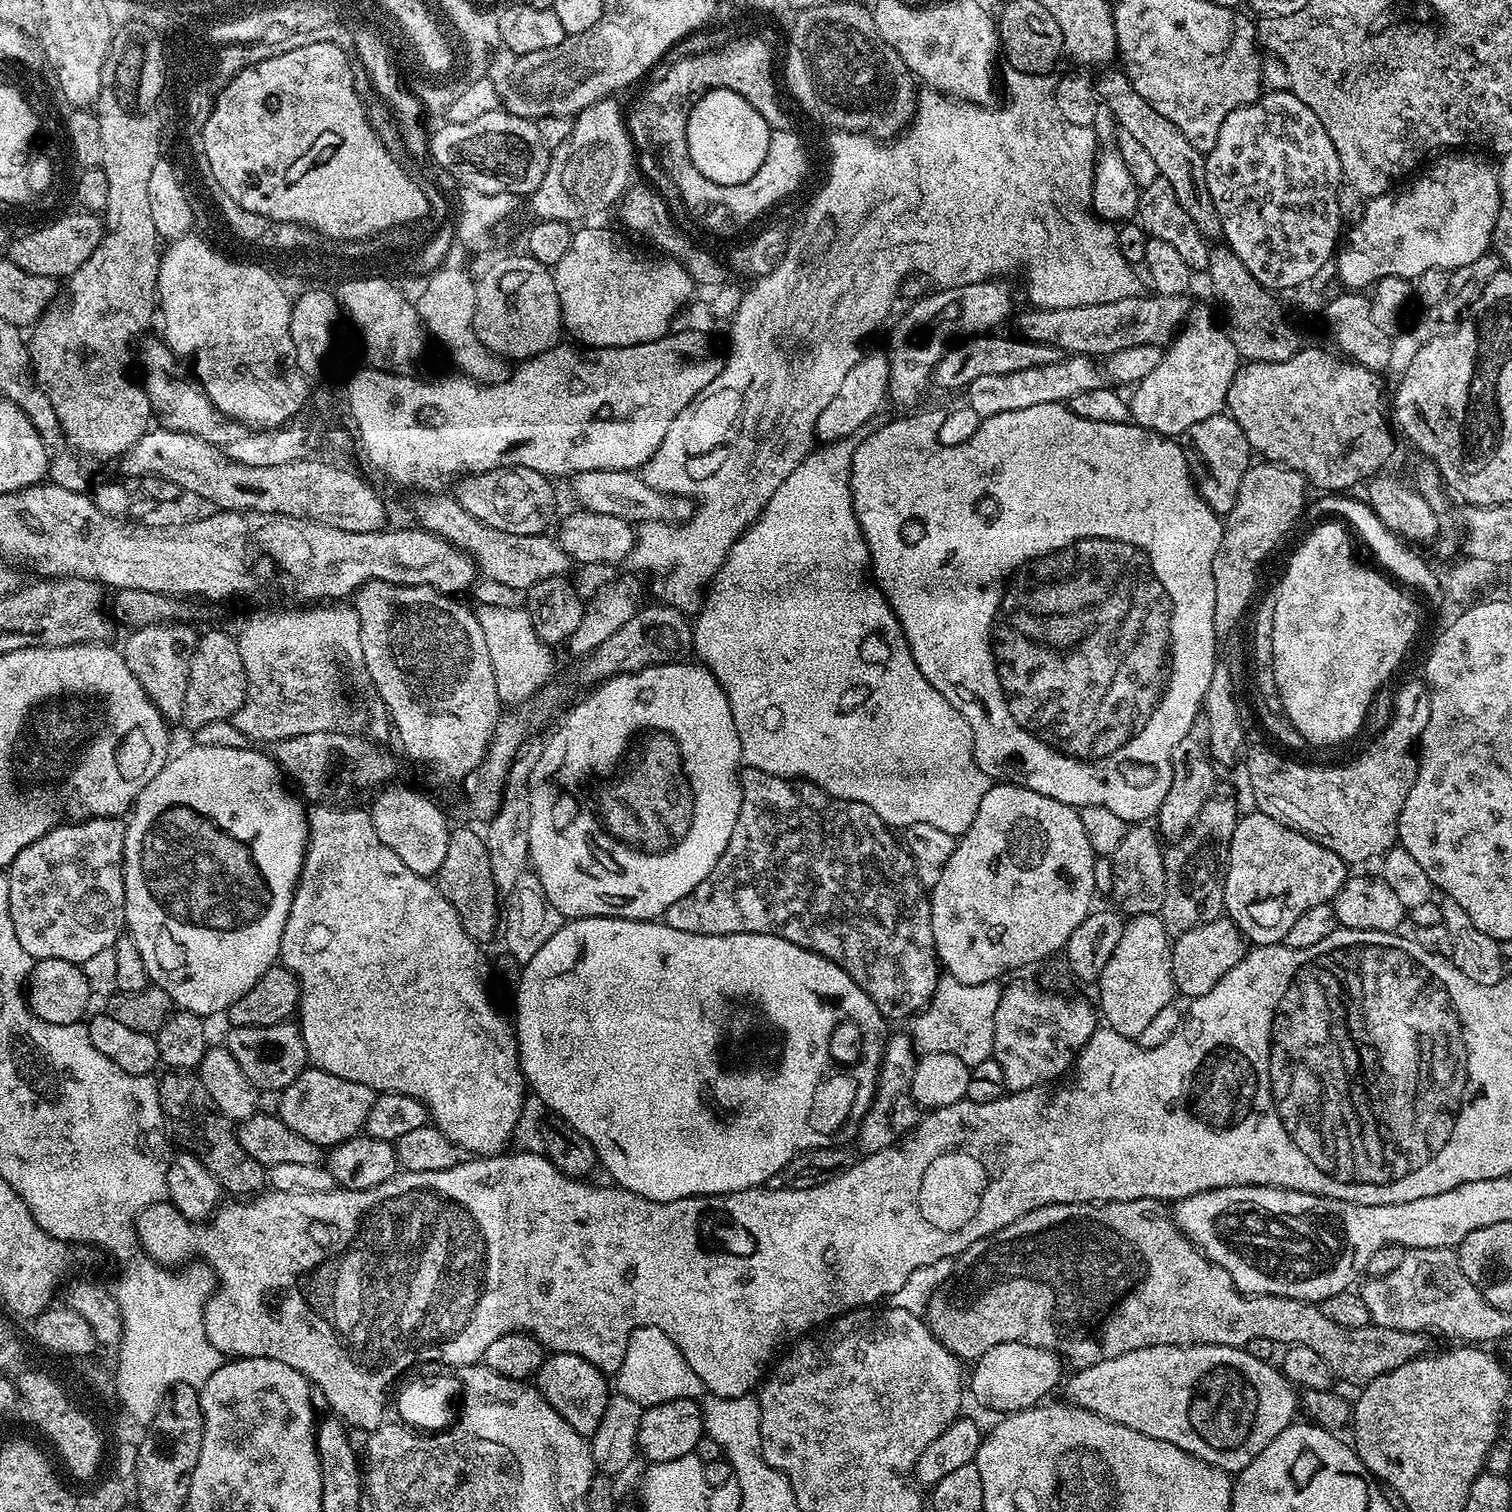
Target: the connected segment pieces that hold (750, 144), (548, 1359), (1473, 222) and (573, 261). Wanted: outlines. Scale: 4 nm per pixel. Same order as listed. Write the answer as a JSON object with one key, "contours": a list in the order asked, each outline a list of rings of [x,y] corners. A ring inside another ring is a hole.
{"contours":[[[[713,87],[688,109],[686,142],[692,165],[710,182],[740,184],[754,177],[763,159],[773,129],[746,99],[722,87]]],[[[552,1352],[545,1355],[542,1366],[534,1377],[534,1386],[558,1410],[574,1430],[585,1438],[590,1438],[594,1430],[598,1430],[598,1422],[602,1422],[602,1414],[606,1414],[606,1406],[610,1399],[610,1380],[599,1368],[594,1367],[586,1358],[582,1358],[573,1352]]],[[[1444,154],[1429,172],[1421,171],[1405,192],[1391,200],[1391,195],[1373,196],[1364,205],[1364,214],[1351,229],[1335,257],[1336,272],[1343,287],[1364,290],[1377,280],[1400,276],[1412,280],[1431,268],[1455,270],[1482,258],[1493,247],[1496,223],[1500,213],[1500,177],[1495,167],[1483,164],[1472,156]]],[[[580,226],[572,233],[572,241],[570,242],[570,250],[566,250],[566,255],[562,257],[562,262],[558,262],[554,266],[554,275],[556,278],[556,289],[558,290],[558,302],[560,303],[560,314],[562,324],[565,329],[568,328],[573,332],[575,339],[581,345],[589,348],[621,348],[622,346],[634,346],[642,342],[654,342],[658,338],[667,336],[670,326],[676,313],[679,312],[686,304],[693,299],[692,288],[694,289],[694,281],[688,272],[684,269],[683,264],[679,260],[671,258],[660,258],[664,260],[655,260],[652,256],[643,256],[640,252],[635,252],[626,241],[620,236],[615,236],[608,228],[584,228],[588,226]]]]}

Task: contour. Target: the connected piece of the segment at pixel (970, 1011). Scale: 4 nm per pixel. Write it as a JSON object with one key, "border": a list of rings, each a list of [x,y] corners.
{"border":[[[944,974],[928,1005],[911,1017],[910,1035],[921,1053],[954,1054],[969,1066],[986,1062],[993,1055],[994,1018],[998,1008],[1001,985],[997,981],[967,984]]]}

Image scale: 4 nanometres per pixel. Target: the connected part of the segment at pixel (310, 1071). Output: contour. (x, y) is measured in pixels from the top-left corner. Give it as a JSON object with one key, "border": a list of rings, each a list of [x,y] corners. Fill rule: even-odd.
{"border":[[[309,1066],[279,1095],[280,1120],[286,1122],[294,1134],[302,1134],[302,1138],[310,1138],[310,1142],[321,1146],[331,1146],[364,1132],[366,1114],[370,1114],[370,1106],[374,1106],[378,1094],[362,1082],[350,1082],[323,1072],[321,1068]]]}

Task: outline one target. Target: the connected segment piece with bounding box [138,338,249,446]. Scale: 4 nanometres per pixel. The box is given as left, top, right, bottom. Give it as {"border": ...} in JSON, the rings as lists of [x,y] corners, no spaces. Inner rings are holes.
{"border":[[[163,339],[146,341],[144,349],[141,352],[139,349],[138,360],[144,363],[142,387],[148,396],[149,406],[152,407],[155,423],[159,427],[169,428],[182,434],[192,434],[217,446],[226,446],[230,442],[238,442],[238,438],[246,438],[249,429],[245,425],[222,415],[212,405],[199,383],[191,379],[188,381],[184,377],[184,372],[180,369],[181,361]]]}

